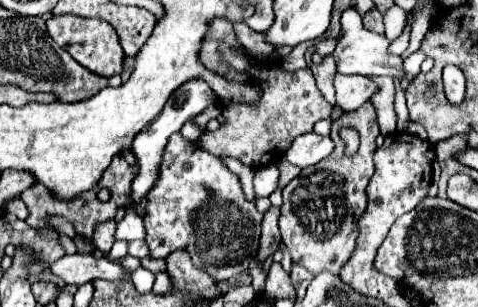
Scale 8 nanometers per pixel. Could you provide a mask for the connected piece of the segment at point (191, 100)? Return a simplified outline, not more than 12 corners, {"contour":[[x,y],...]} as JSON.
{"contour":[[199,79],[183,83],[131,151],[139,161],[133,201],[159,177],[169,135],[217,101]]}

